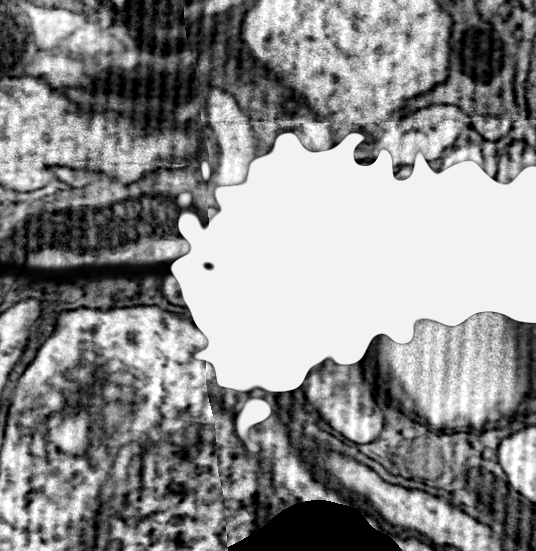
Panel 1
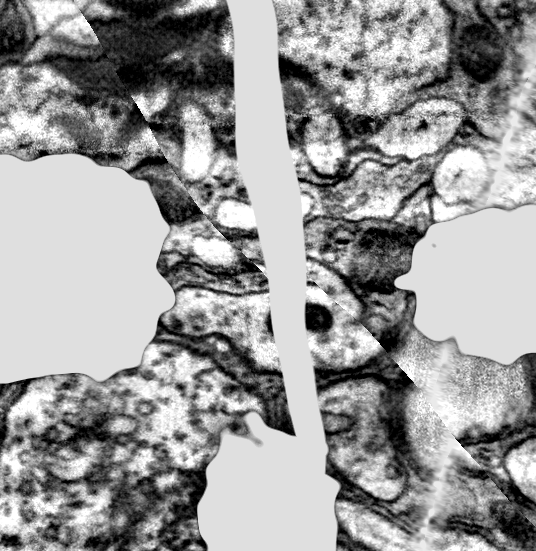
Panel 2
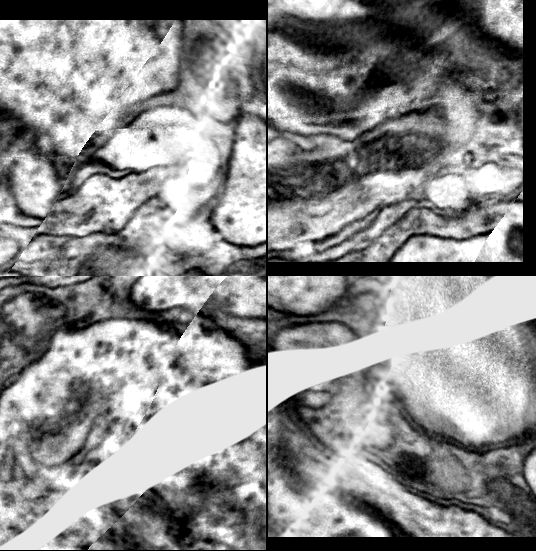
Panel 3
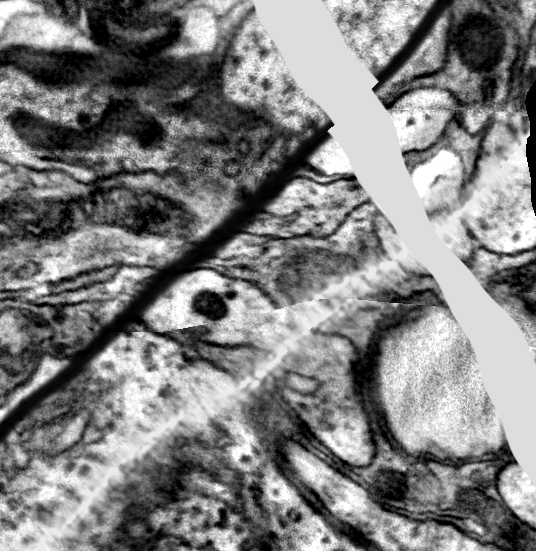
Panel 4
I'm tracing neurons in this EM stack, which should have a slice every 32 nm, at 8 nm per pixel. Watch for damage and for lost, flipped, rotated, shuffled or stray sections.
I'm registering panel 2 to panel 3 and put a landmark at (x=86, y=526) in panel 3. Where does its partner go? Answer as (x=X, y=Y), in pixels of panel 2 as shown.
(x=97, y=517)

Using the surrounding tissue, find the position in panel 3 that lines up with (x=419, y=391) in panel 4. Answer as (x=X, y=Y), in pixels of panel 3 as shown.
(x=439, y=373)

